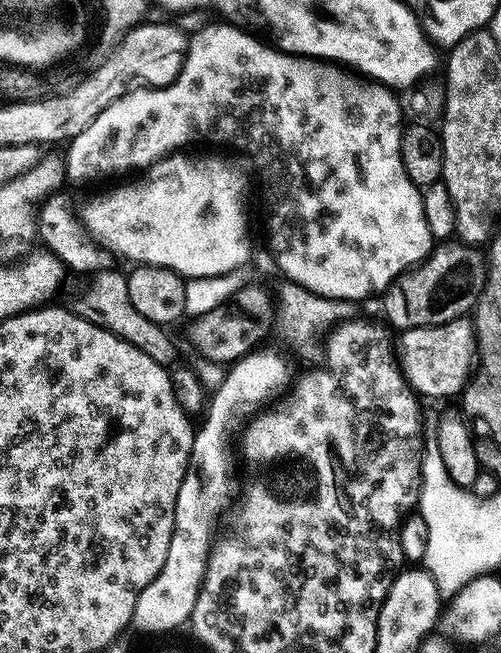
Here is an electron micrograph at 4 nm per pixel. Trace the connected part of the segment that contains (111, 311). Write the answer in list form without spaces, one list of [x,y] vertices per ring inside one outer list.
[[[105,270],[97,271],[88,278],[91,279],[85,287],[78,286],[71,292],[69,311],[122,337],[124,341],[130,342],[144,354],[150,355],[150,358],[159,364],[171,365],[176,356],[176,346],[165,333],[167,331],[161,325],[143,318],[142,314],[135,310],[134,304],[130,301],[127,275],[123,271],[120,273],[116,270]]]

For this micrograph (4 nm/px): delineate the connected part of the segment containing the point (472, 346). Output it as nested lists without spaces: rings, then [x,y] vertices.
[[[461,318],[451,320],[438,326],[429,328],[405,328],[399,333],[400,337],[394,340],[394,357],[399,365],[401,375],[404,376],[405,384],[412,389],[417,397],[423,396],[452,396],[459,397],[464,391],[470,371],[474,366],[474,355],[476,352],[476,338],[472,333],[471,319]]]

